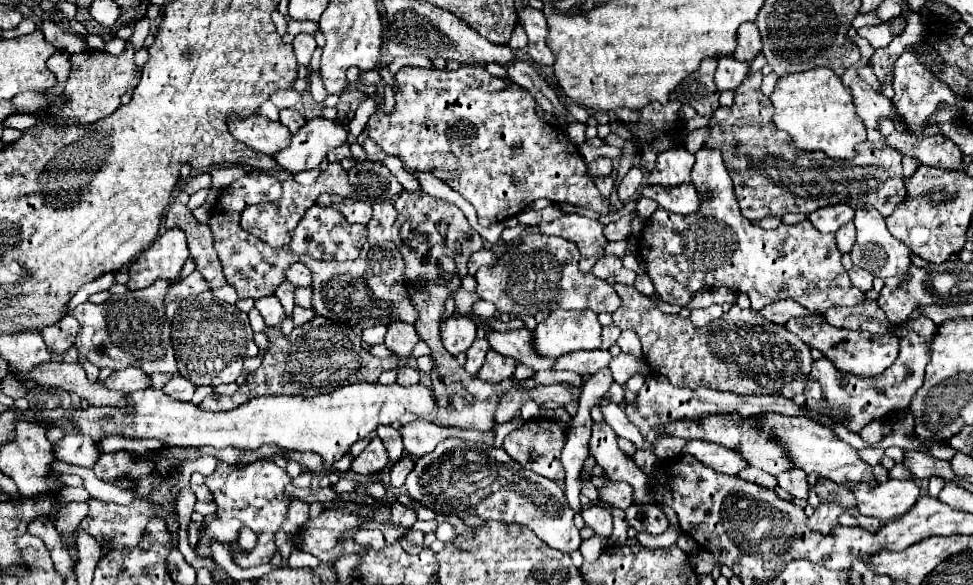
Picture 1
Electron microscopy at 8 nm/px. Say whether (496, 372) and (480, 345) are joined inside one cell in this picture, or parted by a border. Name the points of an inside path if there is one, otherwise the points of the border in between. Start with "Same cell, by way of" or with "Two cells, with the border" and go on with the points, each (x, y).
Two cells, with the border (476, 376), (479, 373), (481, 366), (484, 364), (487, 352), (491, 348)

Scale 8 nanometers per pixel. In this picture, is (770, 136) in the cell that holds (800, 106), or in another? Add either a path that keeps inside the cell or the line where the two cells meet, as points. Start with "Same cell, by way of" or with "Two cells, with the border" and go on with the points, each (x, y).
Two cells, with the border (769, 97), (773, 103), (774, 114), (772, 119), (775, 126), (779, 130), (786, 132), (788, 137), (791, 137), (791, 142), (797, 148), (812, 151)

